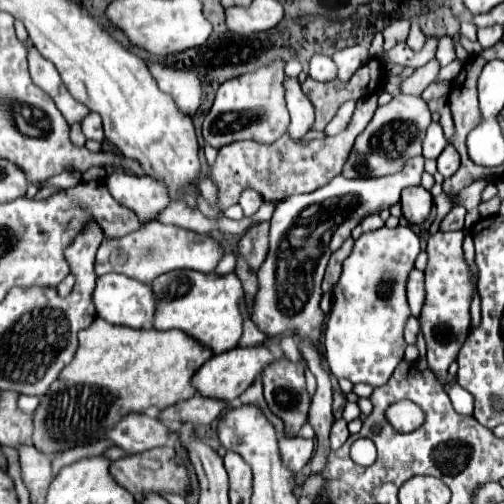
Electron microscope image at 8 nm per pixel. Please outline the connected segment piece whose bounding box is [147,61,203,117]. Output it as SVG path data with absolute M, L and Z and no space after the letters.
M147 61L147 67L149 67L151 75L155 77L159 89L169 93L185 115L195 117L195 113L199 111L199 105L201 105L201 95L203 95L201 77L193 71L173 69L169 65L153 63L153 61Z

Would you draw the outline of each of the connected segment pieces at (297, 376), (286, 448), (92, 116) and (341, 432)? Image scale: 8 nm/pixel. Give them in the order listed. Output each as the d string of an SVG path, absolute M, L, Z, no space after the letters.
M281 357L273 369L265 369L263 387L269 409L285 423L285 433L297 435L307 423L311 405L311 397L305 389L303 367Z
M283 437L279 439L279 451L283 465L291 469L293 473L299 473L307 461L313 457L315 443L313 439L303 439L303 437Z
M89 113L85 117L85 121L81 123L81 131L87 139L93 139L93 141L103 141L103 125L101 125L101 117L97 117L97 113Z
M337 419L331 427L331 435L329 435L329 441L331 441L331 449L339 449L349 437L349 431L347 431L347 423L343 419Z

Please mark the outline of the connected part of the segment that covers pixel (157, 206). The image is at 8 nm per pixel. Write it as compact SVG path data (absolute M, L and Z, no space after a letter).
M113 171L103 179L111 197L137 213L141 221L153 221L161 209L169 205L169 191L159 179L135 177Z

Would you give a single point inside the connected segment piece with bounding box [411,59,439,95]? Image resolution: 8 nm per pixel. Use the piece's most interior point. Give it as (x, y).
(423, 76)

